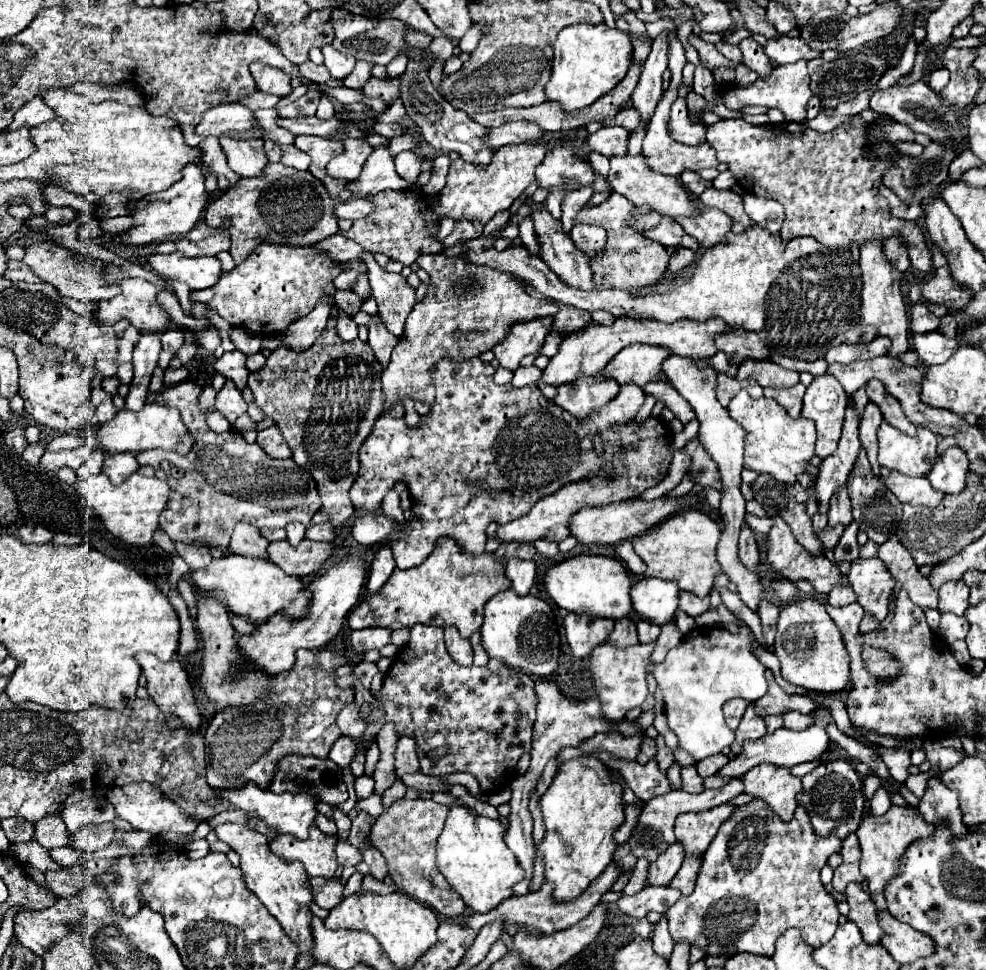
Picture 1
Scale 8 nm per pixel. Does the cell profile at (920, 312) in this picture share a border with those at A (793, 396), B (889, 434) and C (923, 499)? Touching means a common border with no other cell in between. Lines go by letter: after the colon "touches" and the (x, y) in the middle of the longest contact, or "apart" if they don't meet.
A: apart
B: apart
C: apart

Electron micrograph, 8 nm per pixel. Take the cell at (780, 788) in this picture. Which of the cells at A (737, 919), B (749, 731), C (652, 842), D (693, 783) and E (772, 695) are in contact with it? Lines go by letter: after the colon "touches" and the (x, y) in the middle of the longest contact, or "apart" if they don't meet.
A: touches (775, 812)
B: apart
C: touches (743, 783)
D: apart
E: apart

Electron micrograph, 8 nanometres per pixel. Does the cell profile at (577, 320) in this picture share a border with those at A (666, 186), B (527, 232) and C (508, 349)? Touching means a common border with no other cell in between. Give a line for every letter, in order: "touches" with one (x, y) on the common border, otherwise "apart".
A: apart
B: apart
C: touches (552, 323)

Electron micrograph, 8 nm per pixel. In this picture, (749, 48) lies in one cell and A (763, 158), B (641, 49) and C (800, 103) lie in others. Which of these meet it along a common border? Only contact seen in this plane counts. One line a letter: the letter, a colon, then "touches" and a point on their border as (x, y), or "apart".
A: apart
B: apart
C: touches (767, 74)

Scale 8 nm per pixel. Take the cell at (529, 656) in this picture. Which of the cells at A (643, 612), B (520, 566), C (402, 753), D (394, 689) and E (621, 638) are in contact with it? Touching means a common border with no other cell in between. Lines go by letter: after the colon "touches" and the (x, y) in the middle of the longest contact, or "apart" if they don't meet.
A: apart
B: touches (518, 593)
C: apart
D: touches (516, 668)
E: apart

